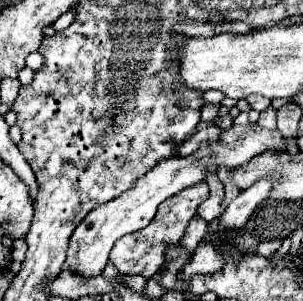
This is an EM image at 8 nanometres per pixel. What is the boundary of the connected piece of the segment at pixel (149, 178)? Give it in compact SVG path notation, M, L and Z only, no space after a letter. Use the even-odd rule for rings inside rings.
M249 124L245 128L229 128L223 130L221 136L217 138L217 142L209 144L209 146L201 146L199 150L195 150L191 156L181 158L181 156L171 156L167 160L163 160L161 164L157 164L151 172L147 172L143 176L143 180L139 178L139 182L135 182L133 188L129 188L127 192L123 192L121 196L113 198L111 202L103 202L99 204L99 208L93 208L87 218L81 220L81 224L75 228L71 240L69 240L69 250L67 250L67 260L65 266L77 274L83 280L89 280L97 274L103 272L107 260L109 260L109 252L113 248L113 244L123 236L123 234L131 234L137 232L141 228L145 228L155 212L157 206L167 200L169 196L201 182L205 178L205 170L215 172L217 166L227 166L227 168L239 168L243 164L247 164L253 156L263 154L267 150L285 150L285 140L283 136L275 130L263 130L257 124Z

